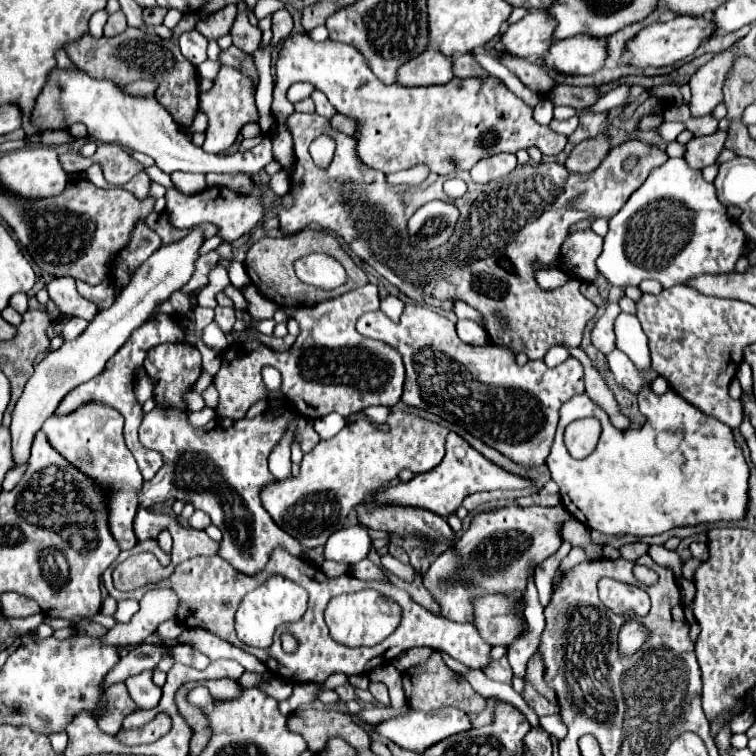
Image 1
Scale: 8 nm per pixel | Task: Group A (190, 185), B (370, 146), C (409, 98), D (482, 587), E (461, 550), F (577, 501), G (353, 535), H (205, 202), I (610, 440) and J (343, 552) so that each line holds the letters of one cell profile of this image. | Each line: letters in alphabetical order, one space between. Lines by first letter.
A
B C
D E
F I
G J
H

